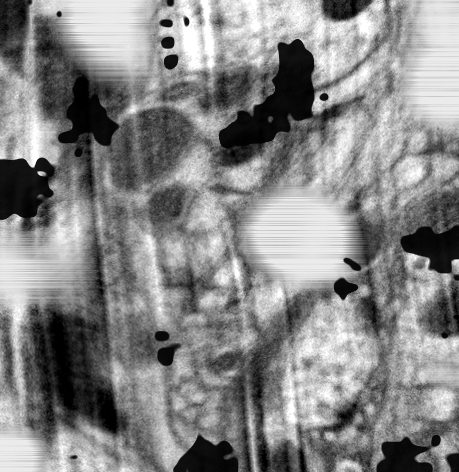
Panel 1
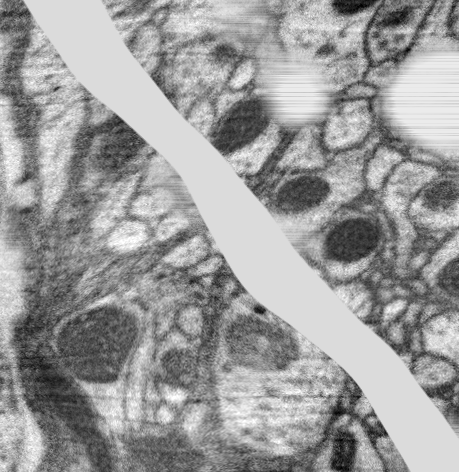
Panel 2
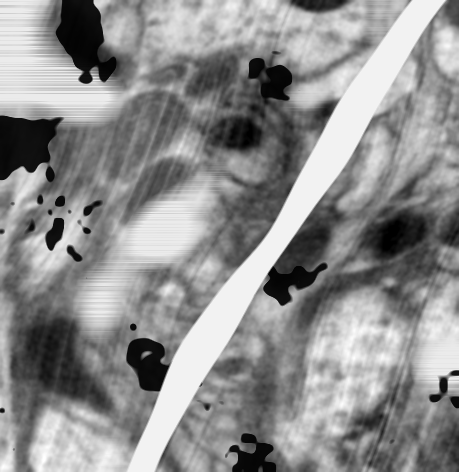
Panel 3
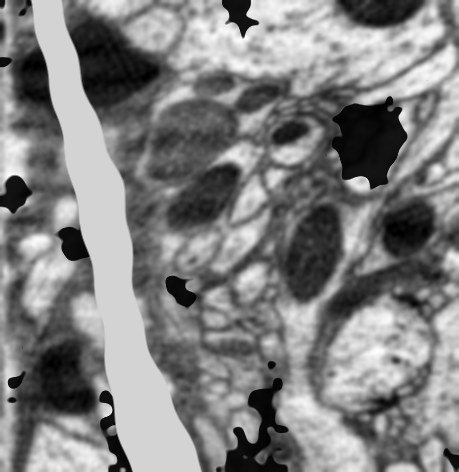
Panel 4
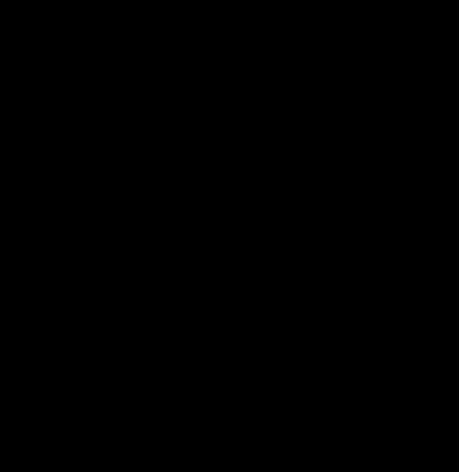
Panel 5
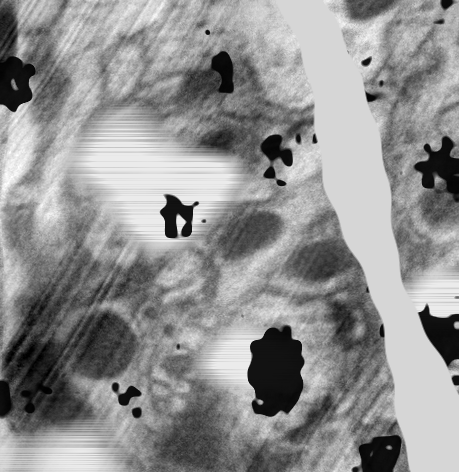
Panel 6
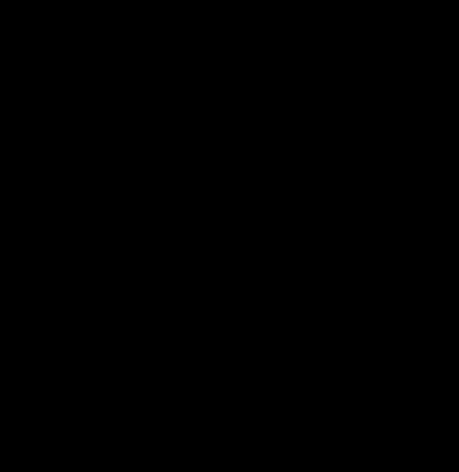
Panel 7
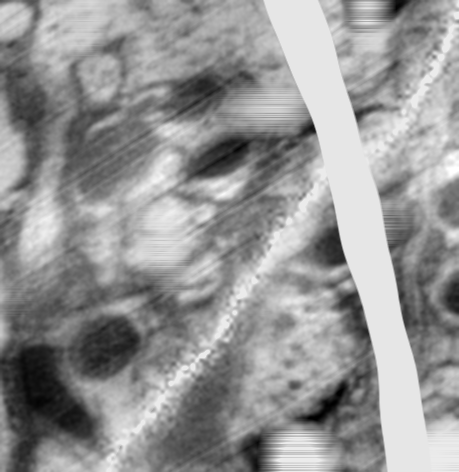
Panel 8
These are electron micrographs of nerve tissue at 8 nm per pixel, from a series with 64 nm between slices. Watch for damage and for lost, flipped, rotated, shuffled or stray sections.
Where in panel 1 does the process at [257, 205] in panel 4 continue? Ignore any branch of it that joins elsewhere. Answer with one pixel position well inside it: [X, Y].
[209, 210]

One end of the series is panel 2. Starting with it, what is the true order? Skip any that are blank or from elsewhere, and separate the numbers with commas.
2, 6, 8, 1, 3, 4

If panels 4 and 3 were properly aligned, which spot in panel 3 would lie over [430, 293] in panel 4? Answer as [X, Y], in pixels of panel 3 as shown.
[424, 284]

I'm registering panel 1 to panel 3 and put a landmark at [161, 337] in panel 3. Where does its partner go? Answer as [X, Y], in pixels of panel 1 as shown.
[197, 348]

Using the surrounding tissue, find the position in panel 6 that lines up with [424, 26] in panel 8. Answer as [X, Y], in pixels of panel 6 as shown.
[421, 16]

